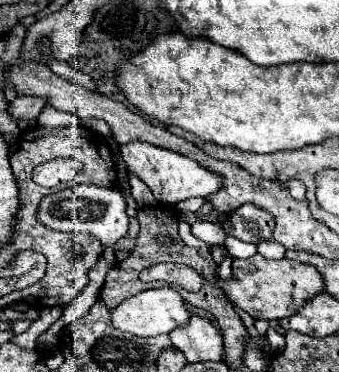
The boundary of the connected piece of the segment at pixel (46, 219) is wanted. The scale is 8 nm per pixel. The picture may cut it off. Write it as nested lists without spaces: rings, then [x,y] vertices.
[[[74,185],[62,189],[58,193],[42,197],[38,205],[38,223],[50,227],[52,231],[82,231],[96,235],[106,247],[114,247],[128,233],[128,215],[126,215],[126,199],[120,189],[106,189],[98,185]]]

